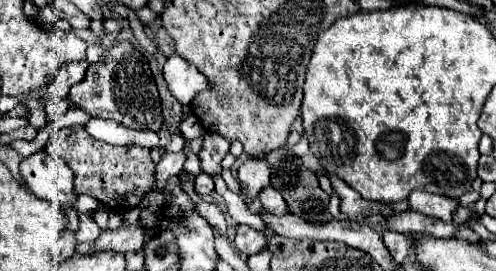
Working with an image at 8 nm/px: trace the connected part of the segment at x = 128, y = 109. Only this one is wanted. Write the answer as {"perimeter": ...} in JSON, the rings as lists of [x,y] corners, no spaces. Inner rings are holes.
{"perimeter":[[[122,41],[102,55],[102,59],[86,69],[86,77],[72,87],[68,99],[74,107],[82,109],[90,117],[114,119],[128,129],[148,129],[160,131],[162,109],[156,83],[152,79],[146,57],[132,47],[132,43]]]}

